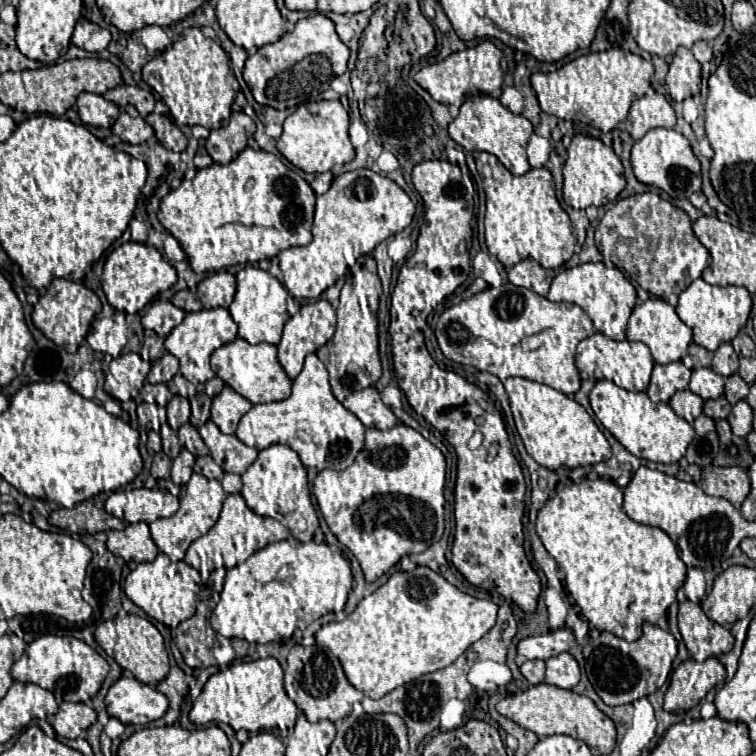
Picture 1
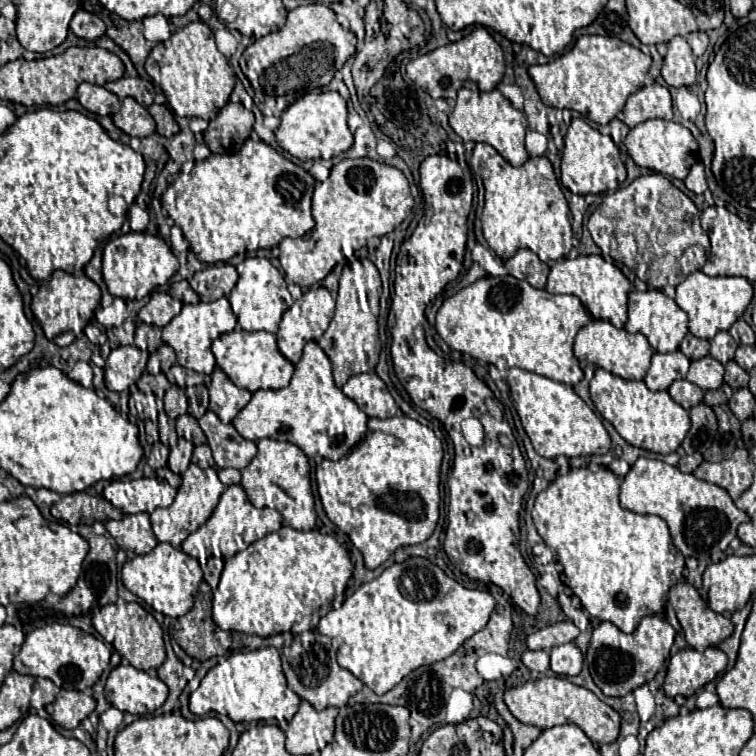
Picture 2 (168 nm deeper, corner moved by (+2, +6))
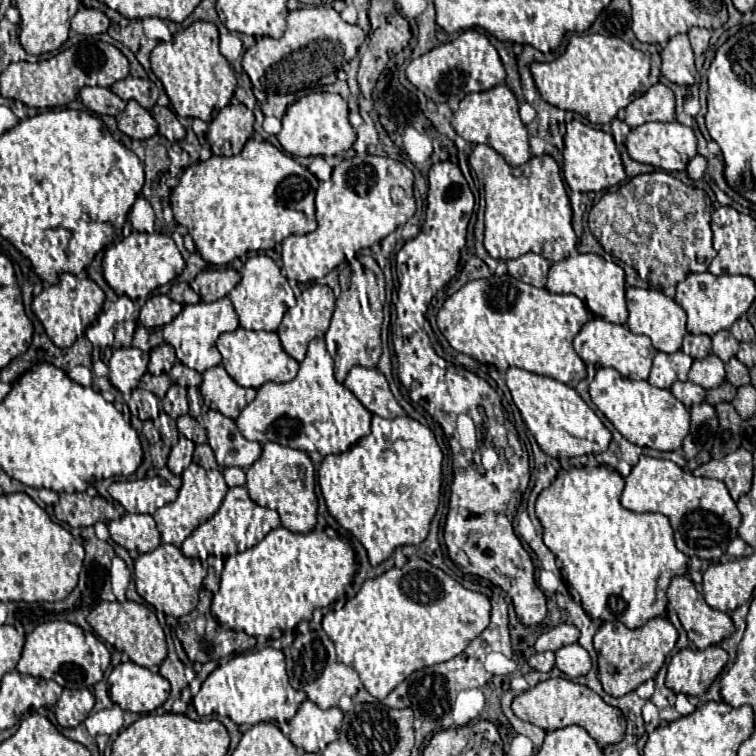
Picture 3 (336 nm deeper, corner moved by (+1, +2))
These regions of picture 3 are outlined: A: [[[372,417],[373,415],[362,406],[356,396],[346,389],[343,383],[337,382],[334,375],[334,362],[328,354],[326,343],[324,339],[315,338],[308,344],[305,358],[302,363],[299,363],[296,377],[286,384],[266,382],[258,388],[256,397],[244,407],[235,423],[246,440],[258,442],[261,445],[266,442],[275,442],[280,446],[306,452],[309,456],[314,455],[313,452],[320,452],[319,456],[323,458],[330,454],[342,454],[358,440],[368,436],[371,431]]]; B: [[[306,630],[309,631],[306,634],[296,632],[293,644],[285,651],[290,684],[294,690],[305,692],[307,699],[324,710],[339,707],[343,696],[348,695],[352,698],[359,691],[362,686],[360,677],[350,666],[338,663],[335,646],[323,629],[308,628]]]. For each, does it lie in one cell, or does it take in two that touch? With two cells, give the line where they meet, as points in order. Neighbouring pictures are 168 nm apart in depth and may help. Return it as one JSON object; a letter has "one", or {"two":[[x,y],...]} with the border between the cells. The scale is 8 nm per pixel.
{"A":"one","B":"one"}

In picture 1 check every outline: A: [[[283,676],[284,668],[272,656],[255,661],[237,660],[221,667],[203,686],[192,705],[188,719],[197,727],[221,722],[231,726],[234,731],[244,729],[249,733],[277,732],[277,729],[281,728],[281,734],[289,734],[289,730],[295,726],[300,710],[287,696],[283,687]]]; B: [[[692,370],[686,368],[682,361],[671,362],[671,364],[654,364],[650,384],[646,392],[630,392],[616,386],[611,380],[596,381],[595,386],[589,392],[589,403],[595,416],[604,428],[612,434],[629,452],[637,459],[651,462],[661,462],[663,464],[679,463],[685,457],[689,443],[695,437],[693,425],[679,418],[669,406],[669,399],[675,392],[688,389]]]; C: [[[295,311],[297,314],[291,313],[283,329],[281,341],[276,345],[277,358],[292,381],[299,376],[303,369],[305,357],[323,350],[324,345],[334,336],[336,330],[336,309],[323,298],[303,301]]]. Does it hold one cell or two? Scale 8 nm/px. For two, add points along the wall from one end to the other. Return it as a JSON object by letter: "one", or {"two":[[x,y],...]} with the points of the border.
{"A":"one","B":{"two":[[646,392],[646,395],[651,400],[667,403]]},"C":"one"}

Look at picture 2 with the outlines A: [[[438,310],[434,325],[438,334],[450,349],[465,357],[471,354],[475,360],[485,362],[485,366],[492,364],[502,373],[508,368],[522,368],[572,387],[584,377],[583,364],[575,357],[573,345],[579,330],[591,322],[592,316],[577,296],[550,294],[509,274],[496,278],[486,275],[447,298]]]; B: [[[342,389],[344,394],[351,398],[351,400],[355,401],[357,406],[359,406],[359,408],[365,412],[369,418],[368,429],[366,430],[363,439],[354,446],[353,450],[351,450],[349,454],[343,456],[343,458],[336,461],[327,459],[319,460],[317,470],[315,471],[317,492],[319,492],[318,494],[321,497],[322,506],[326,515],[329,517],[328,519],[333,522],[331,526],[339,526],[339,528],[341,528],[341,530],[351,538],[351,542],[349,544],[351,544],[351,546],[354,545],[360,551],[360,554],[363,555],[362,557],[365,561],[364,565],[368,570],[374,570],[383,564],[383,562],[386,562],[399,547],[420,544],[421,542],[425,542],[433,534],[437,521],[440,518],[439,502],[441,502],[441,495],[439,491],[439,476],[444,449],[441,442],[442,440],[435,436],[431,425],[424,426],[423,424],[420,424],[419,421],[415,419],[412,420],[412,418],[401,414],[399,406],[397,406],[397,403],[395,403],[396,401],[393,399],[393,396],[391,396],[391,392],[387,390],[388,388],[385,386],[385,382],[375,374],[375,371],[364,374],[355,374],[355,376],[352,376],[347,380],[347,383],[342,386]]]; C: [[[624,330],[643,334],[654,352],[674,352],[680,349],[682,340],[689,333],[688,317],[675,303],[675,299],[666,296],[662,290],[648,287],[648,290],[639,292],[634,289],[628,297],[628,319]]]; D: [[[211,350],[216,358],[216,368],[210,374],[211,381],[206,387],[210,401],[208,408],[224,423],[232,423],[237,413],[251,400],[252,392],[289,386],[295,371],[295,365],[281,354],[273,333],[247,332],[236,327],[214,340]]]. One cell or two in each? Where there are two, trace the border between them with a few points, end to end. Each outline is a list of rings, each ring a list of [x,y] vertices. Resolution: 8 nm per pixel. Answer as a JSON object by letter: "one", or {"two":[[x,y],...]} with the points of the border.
{"A":"one","B":{"two":[[400,414],[384,418],[373,416],[369,418]]},"C":"one","D":{"two":[[216,367],[236,385],[244,387],[251,392]]}}

